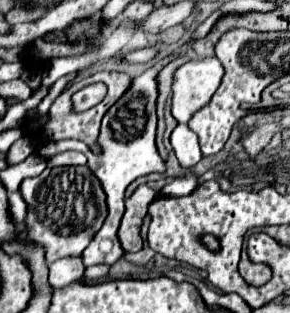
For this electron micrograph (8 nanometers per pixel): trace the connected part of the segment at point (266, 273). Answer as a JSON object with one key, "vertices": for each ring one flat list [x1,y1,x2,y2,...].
{"vertices":[[245,242,238,265,238,270,240,270,242,278,246,278,246,282,248,282,248,284,260,287,272,278,272,270,270,270,270,266,266,266,266,264,251,262,248,258,246,248,247,243]]}

